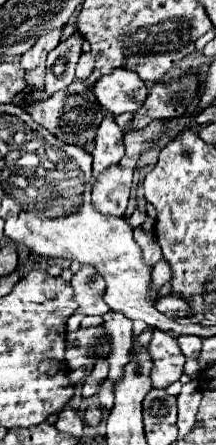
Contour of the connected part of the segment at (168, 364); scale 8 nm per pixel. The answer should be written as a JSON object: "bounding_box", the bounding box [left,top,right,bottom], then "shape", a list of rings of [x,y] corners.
{"bounding_box":[150,329,186,389],"shape":[[[154,329],[152,341],[150,341],[150,355],[154,361],[152,383],[156,389],[164,389],[180,379],[186,357],[182,355],[176,337]]]}

